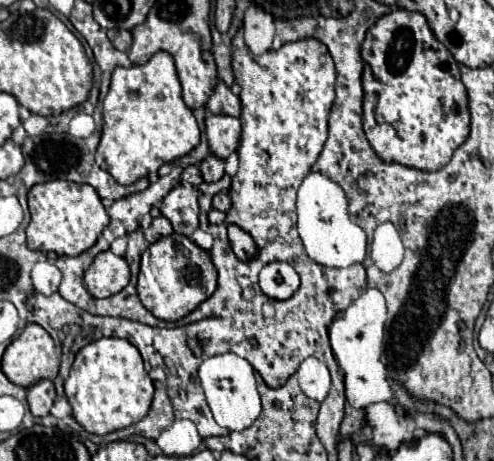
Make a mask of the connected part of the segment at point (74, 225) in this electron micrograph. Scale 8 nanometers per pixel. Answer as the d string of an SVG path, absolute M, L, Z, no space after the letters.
M50 180L36 184L28 192L30 224L26 228L26 240L30 250L56 252L58 256L78 256L92 248L108 226L110 218L102 206L100 196L90 184L72 184L68 180Z

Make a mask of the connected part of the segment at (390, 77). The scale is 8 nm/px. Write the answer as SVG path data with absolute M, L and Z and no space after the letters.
M392 10L382 16L366 34L362 44L362 58L368 64L372 76L362 78L364 86L364 132L374 152L384 162L396 162L418 170L440 170L450 162L454 150L466 142L470 132L470 112L468 94L460 78L460 66L444 44L436 40L428 22L418 12Z

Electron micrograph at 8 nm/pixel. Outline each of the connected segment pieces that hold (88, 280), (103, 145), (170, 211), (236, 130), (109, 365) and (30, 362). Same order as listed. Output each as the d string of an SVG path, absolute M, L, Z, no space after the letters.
M106 250L100 252L90 268L84 272L84 284L90 296L94 298L108 298L118 294L128 286L130 268L122 256Z
M156 52L144 66L116 68L110 82L110 92L102 102L102 138L96 150L96 164L110 172L118 184L134 184L136 180L156 174L162 164L174 162L188 154L200 142L200 128L192 110L182 100L182 88L174 60L168 52Z
M176 186L164 198L160 212L170 220L174 232L192 236L198 228L198 196L194 188Z
M208 114L206 116L206 138L210 152L220 158L228 158L240 140L240 120L228 114Z
M100 338L76 354L64 390L72 406L72 416L84 430L92 434L110 434L140 422L148 414L154 382L144 370L140 352L128 340Z
M28 324L22 334L18 334L10 344L8 348L4 350L4 358L2 358L2 372L6 374L6 378L18 386L32 386L44 378L48 380L54 380L56 374L58 374L58 368L60 368L61 354L56 352L56 346L54 346L54 340L50 338L50 334L38 326L38 324Z

